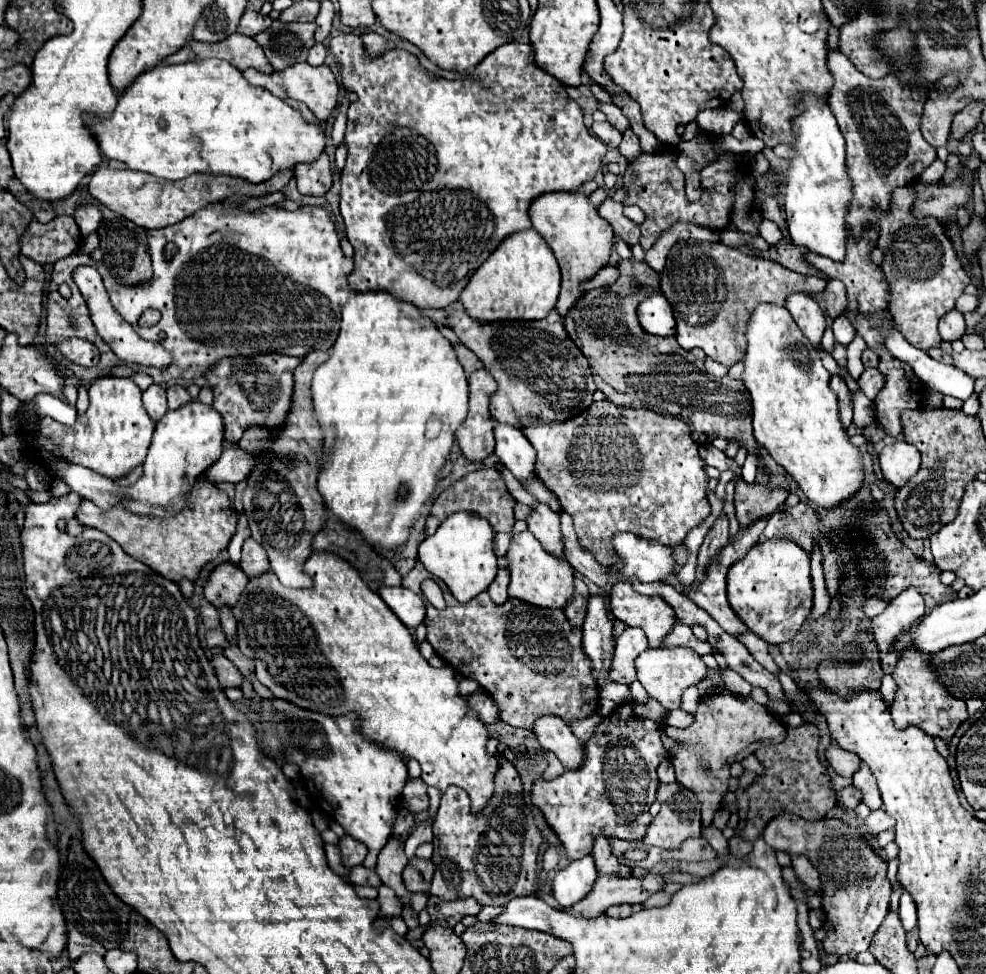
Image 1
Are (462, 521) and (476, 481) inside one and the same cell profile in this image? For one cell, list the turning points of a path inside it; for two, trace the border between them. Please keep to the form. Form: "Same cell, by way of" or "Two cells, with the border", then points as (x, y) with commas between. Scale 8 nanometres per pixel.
Two cells, with the border (428, 535), (433, 535), (436, 529), (452, 513), (457, 513), (458, 511), (477, 513), (480, 517), (488, 520), (488, 523), (495, 532)

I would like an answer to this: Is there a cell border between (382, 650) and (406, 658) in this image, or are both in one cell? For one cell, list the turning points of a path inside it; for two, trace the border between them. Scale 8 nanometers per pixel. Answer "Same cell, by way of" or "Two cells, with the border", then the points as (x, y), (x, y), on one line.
Same cell, by way of (394, 656)

